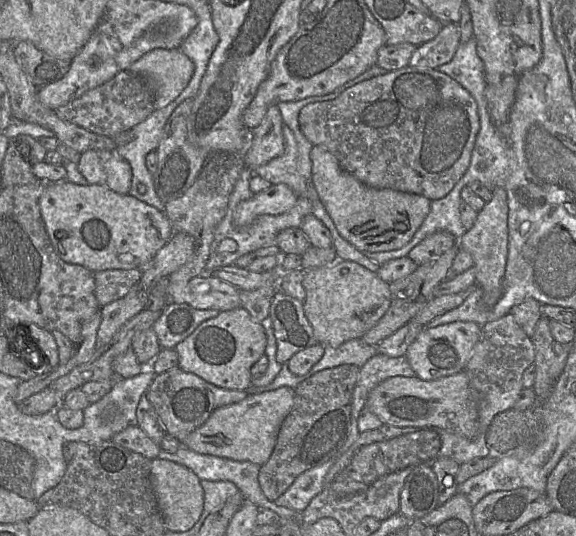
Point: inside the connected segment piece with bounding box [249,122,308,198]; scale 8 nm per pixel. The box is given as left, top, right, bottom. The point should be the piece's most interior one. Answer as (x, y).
(284, 169)

